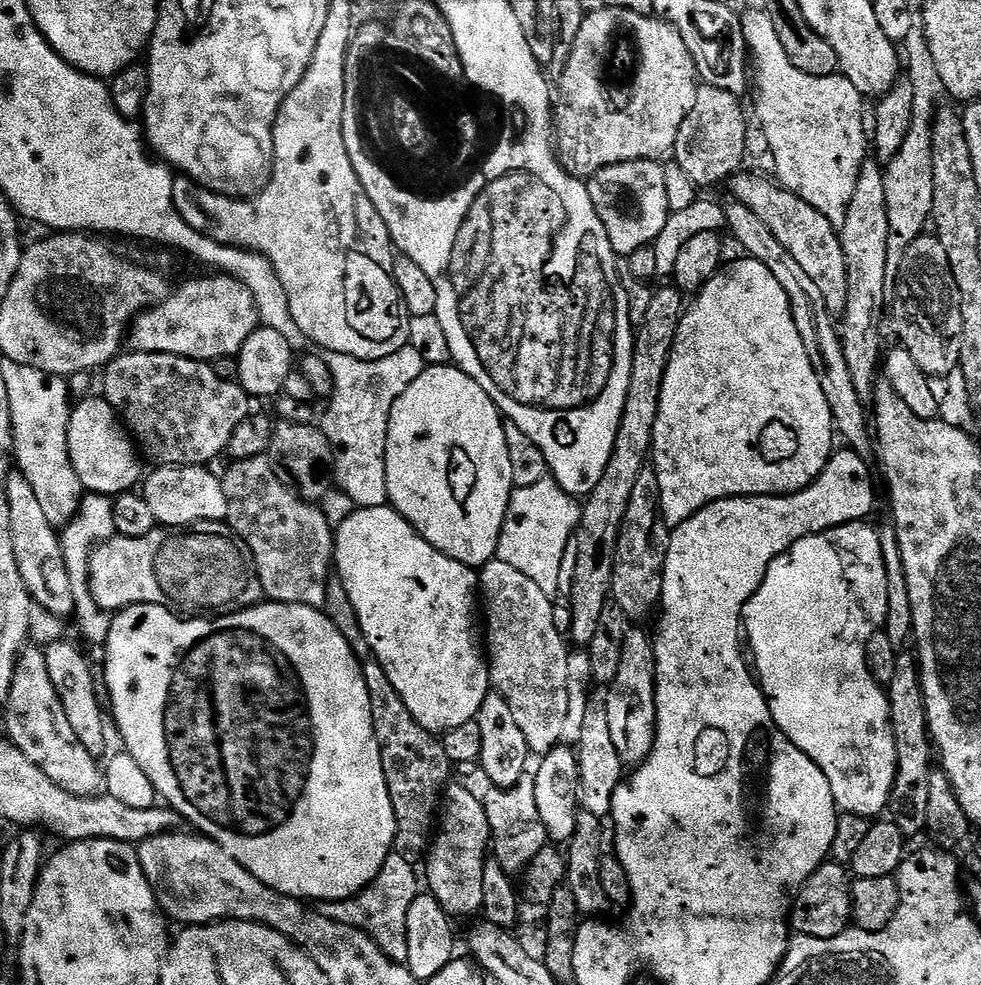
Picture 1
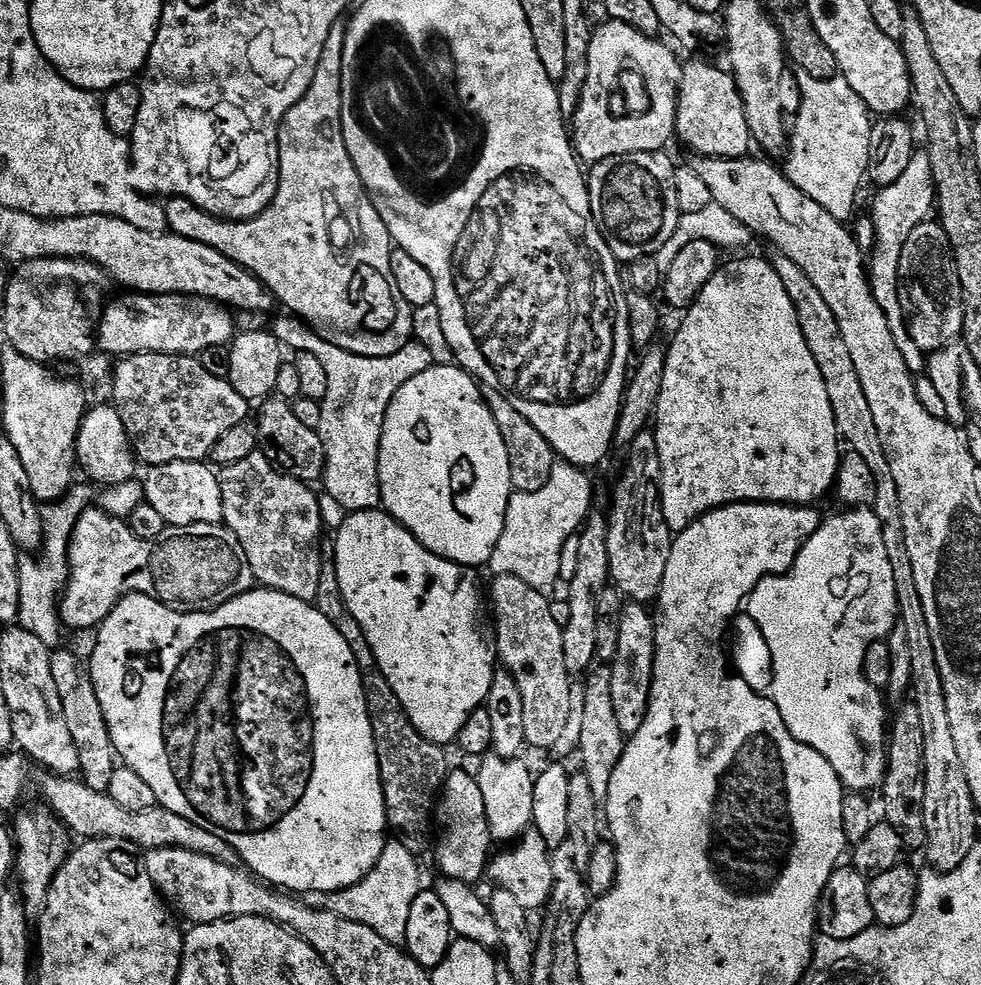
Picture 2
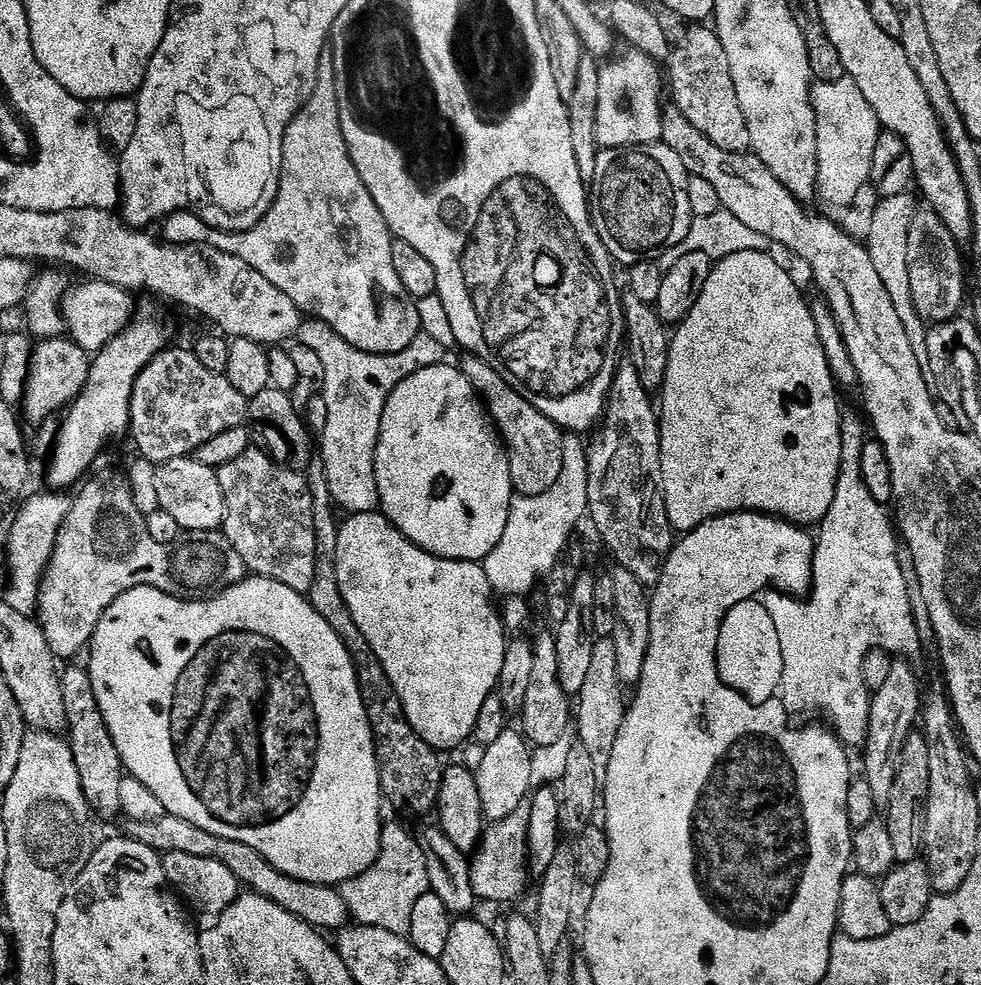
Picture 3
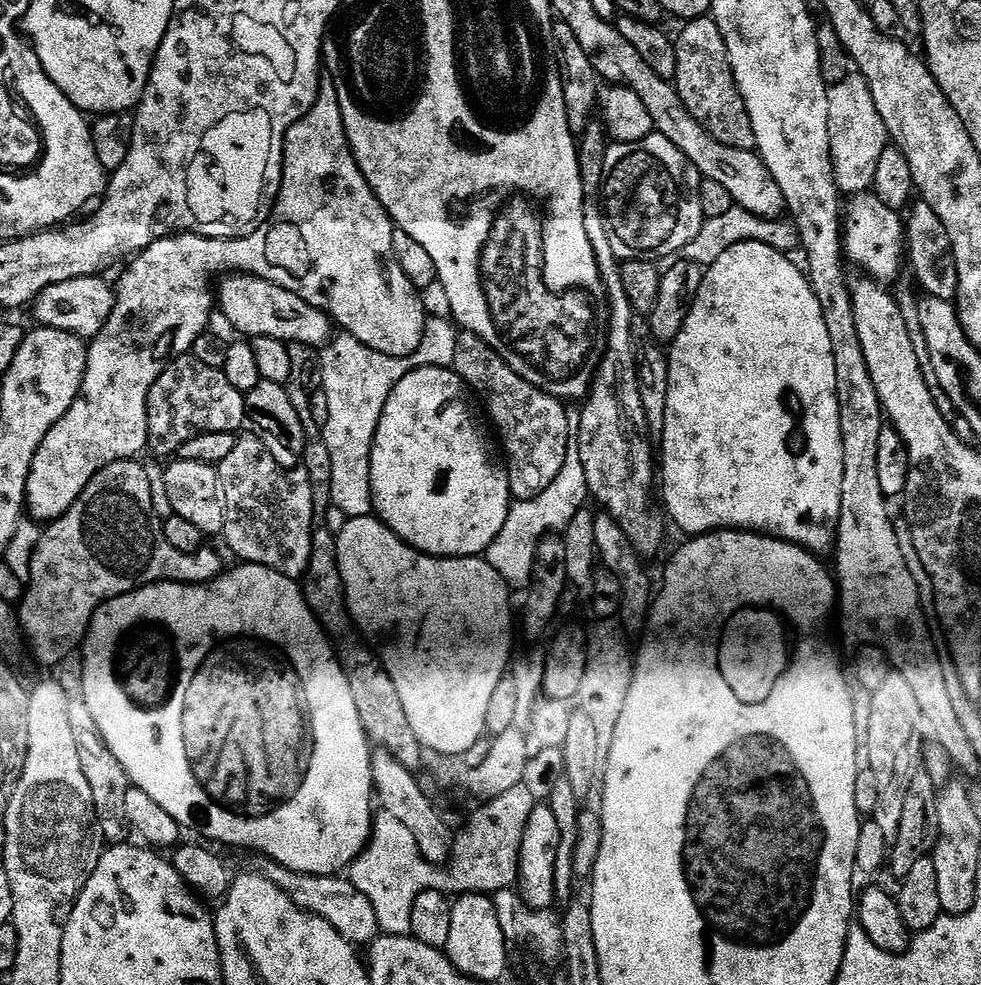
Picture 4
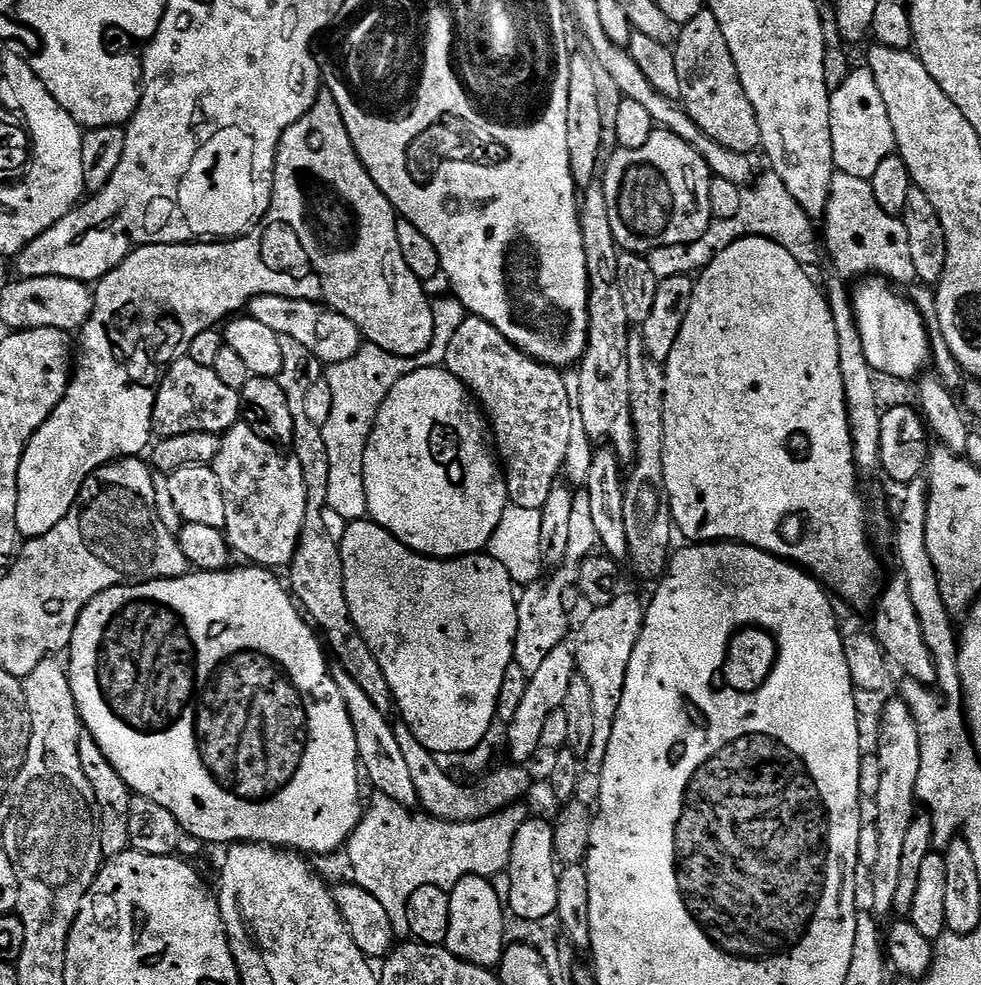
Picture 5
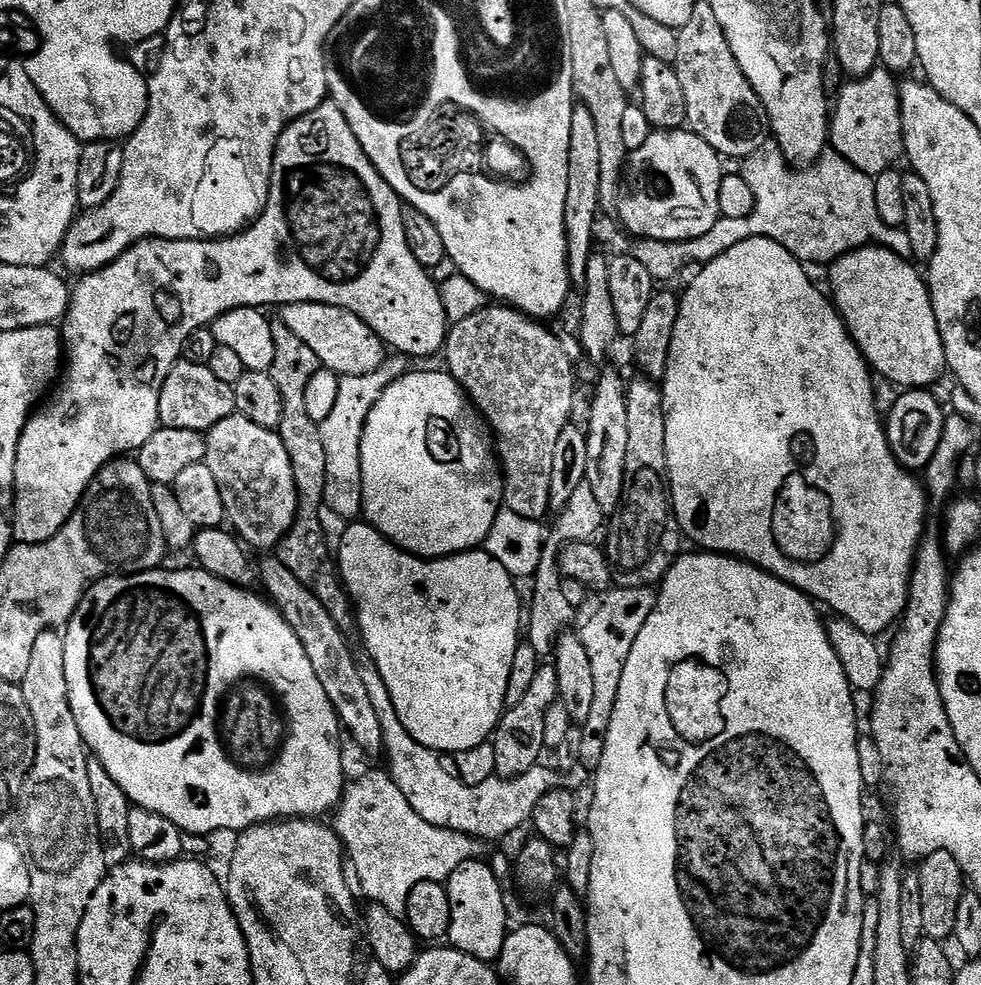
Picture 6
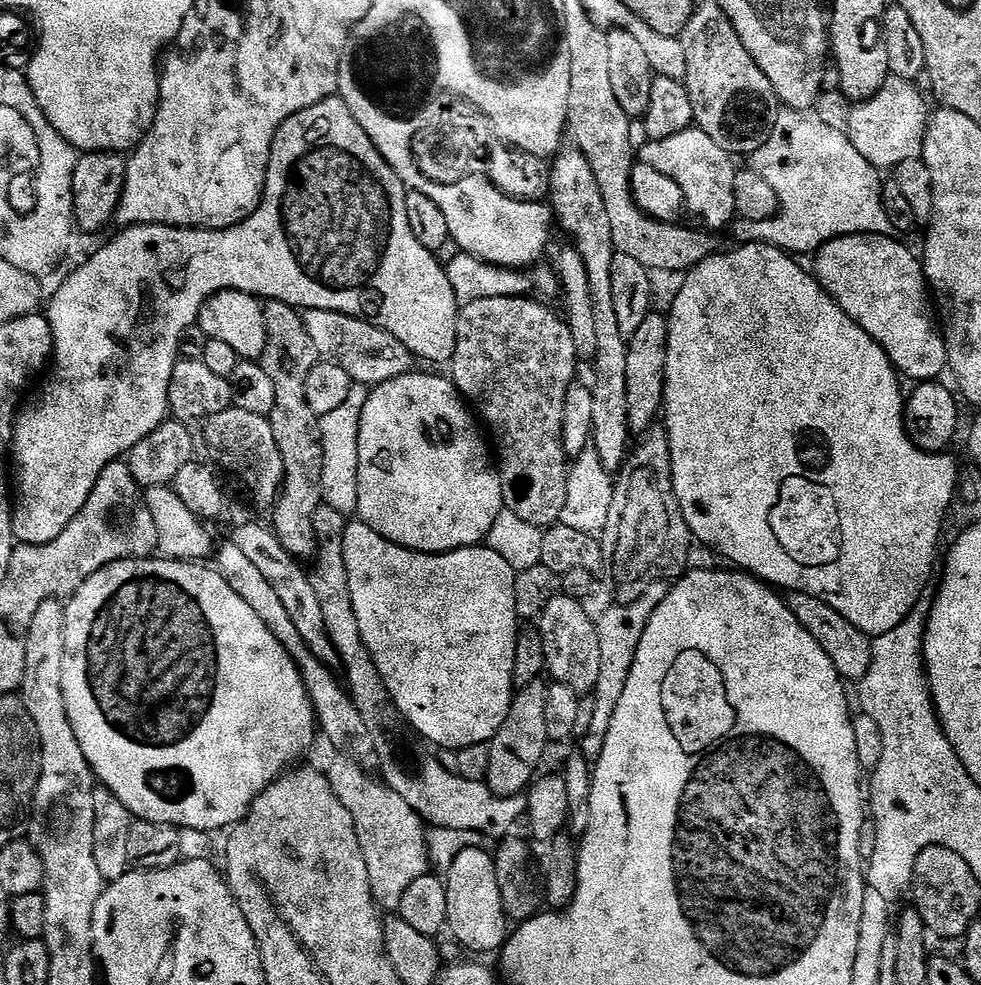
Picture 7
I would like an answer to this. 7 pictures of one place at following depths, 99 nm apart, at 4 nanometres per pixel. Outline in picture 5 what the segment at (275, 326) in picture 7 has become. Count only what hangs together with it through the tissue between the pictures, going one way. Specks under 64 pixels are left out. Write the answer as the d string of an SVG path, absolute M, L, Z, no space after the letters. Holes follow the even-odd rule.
M281 336L280 345L282 370L278 379L282 390L286 390L286 398L290 402L290 414L294 414L294 455L302 466L302 478L306 478L308 495L306 522L290 565L290 573L292 572L290 592L315 625L328 631L328 636L332 639L332 648L340 659L337 660L339 665L348 671L354 682L358 682L358 686L362 686L362 690L366 690L366 694L370 694L374 706L388 710L394 704L392 691L386 682L386 674L382 674L382 666L378 666L370 646L364 641L363 636L357 634L356 623L352 621L350 606L346 602L340 545L337 537L328 533L324 517L324 510L328 507L326 490L330 482L330 458L326 454L326 442L321 425L310 422L310 417L306 415L306 394L310 394L311 388L325 375L326 368L313 352L302 346L302 342L294 342L294 338Z

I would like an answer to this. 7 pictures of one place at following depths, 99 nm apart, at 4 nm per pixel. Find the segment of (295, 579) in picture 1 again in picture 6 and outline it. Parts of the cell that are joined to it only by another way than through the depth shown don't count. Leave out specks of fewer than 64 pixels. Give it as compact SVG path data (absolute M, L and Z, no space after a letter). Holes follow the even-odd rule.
M233 414L222 418L218 426L207 432L205 446L203 463L210 470L210 474L214 474L214 479L218 482L218 490L222 490L224 515L227 523L233 524L231 527L235 535L249 549L275 549L290 530L298 506L298 494L294 486L294 466L290 466L290 454L286 454L286 446L282 442L279 431L266 426L257 426L255 422L250 422L250 418Z

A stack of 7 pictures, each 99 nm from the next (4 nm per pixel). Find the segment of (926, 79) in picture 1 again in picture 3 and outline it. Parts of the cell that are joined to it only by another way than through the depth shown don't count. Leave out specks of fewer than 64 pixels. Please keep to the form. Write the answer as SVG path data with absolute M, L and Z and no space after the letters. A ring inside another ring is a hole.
M910 192L902 195L883 197L872 214L868 228L868 240L866 239L866 247L870 254L870 260L875 268L877 268L877 273L881 276L882 284L885 286L886 292L894 304L898 318L901 319L902 326L905 327L906 338L909 339L910 346L913 347L914 354L917 355L922 376L926 381L926 388L931 392L932 396L936 398L938 397L938 387L929 365L928 345L926 345L928 326L917 313L917 308L914 306L913 290L910 285L910 227L917 213L920 211L919 201L917 200L916 202L915 199L917 200L917 197Z

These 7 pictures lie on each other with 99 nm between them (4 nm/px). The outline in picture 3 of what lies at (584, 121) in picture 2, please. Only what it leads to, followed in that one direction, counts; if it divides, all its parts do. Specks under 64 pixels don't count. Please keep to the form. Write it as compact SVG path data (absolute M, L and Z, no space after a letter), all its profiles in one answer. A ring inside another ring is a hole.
M635 58L636 60L616 60L613 64L604 64L600 69L598 78L598 108L597 108L597 142L601 149L605 148L634 148L638 144L654 144L662 137L662 122L664 121L664 108L660 104L660 84L662 88L662 68L655 60Z

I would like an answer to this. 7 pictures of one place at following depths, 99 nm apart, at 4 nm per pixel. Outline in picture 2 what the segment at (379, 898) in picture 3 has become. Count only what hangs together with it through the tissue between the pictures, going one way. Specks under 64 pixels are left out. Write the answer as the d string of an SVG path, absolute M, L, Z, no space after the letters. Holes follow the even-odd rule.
M395 838L389 839L378 862L359 882L349 888L327 893L327 911L338 914L338 918L370 926L370 930L386 938L386 942L403 945L407 938L410 906L422 889L420 864L416 860L419 860L417 853L406 850L406 846L402 846L402 842Z

